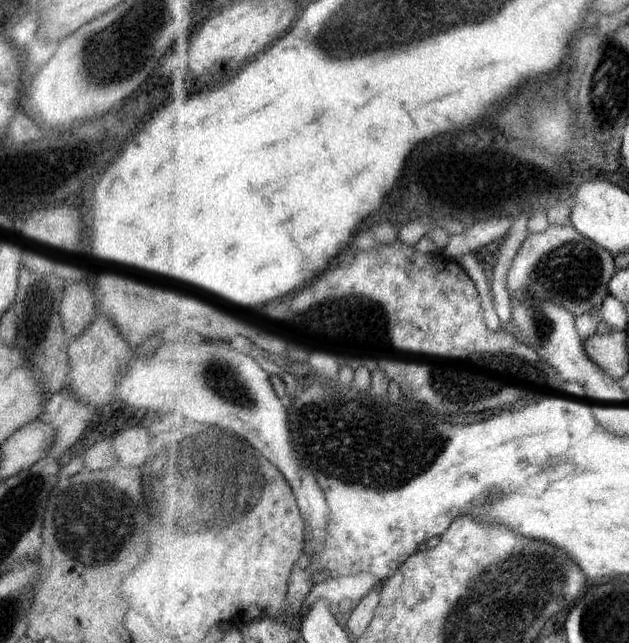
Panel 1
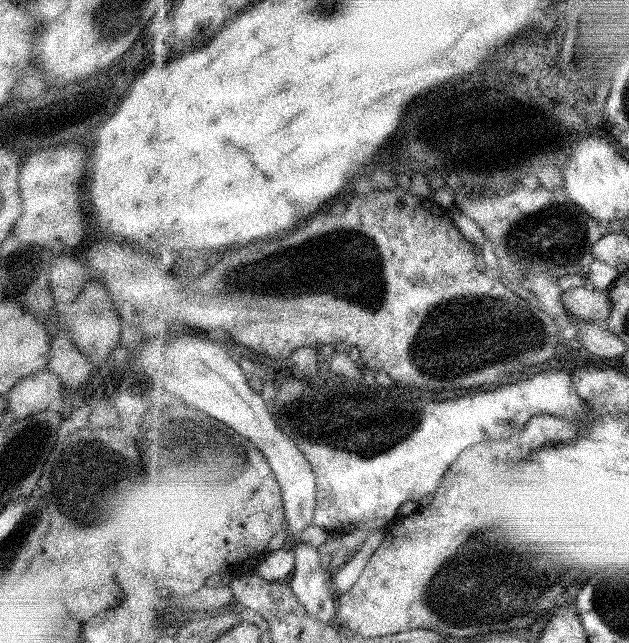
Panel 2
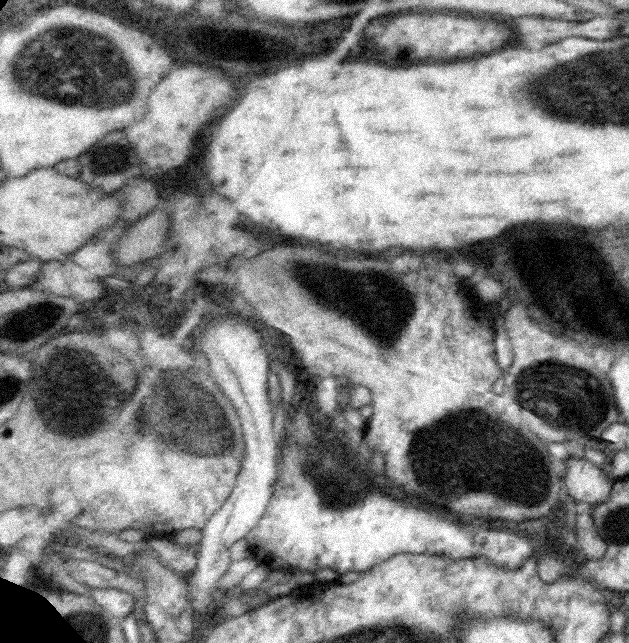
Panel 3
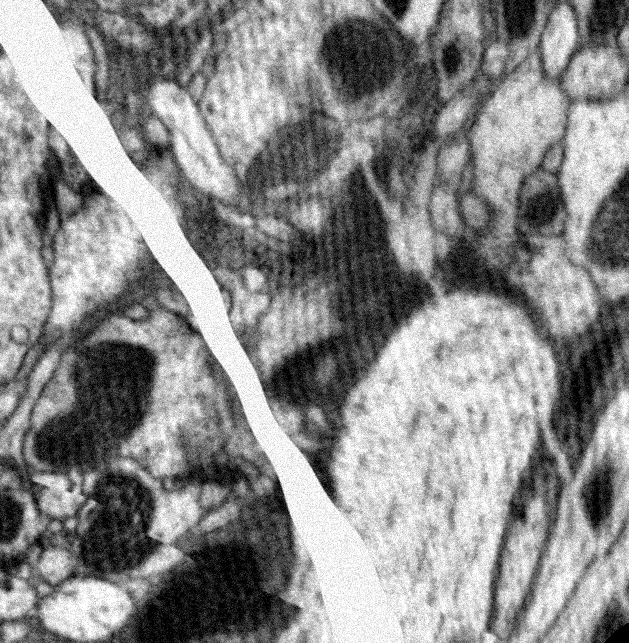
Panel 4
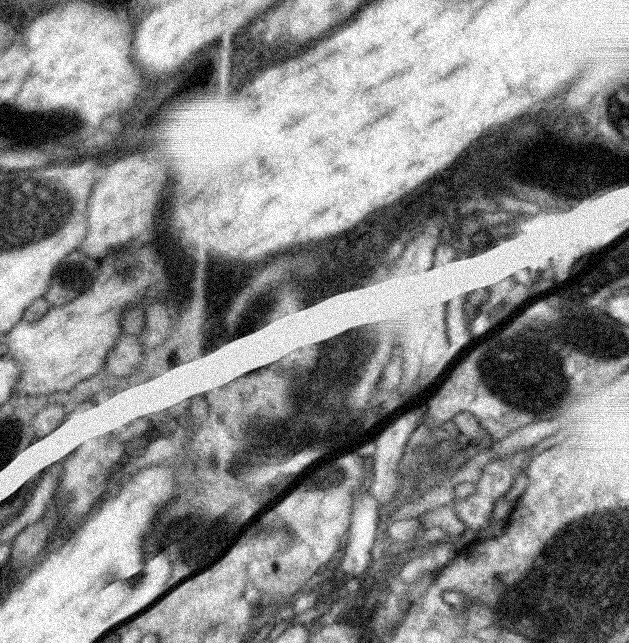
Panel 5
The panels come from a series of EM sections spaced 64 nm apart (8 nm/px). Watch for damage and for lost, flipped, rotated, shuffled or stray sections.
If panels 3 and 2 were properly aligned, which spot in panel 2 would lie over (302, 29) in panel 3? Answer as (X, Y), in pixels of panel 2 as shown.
(121, 62)

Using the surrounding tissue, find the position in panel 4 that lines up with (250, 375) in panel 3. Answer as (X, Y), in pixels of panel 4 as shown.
(309, 222)

